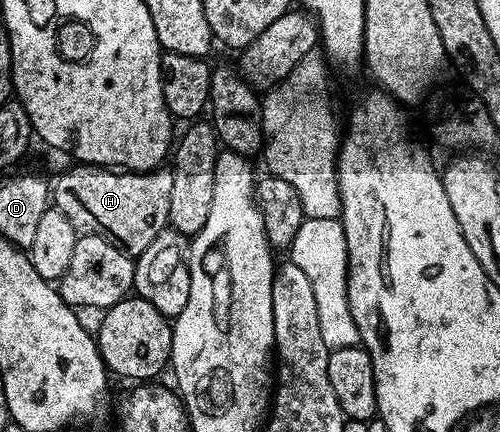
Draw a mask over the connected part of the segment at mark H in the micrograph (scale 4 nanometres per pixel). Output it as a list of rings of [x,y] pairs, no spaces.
[[[73,165],[51,183],[51,203],[71,225],[75,225],[78,236],[98,235],[126,251],[131,256],[138,256],[155,241],[159,232],[169,227],[171,213],[171,181],[173,172],[168,166],[162,165],[151,171],[127,171],[124,169],[106,169],[96,165]]]

